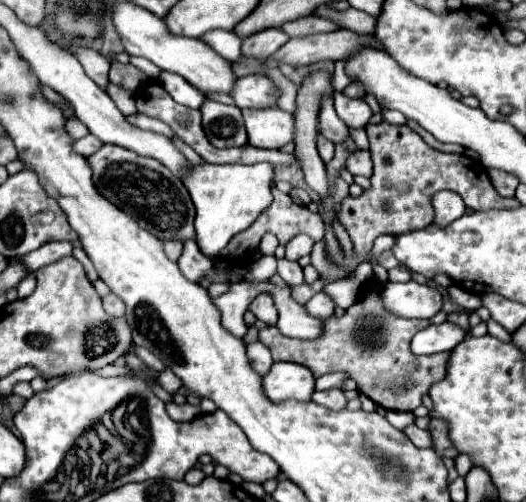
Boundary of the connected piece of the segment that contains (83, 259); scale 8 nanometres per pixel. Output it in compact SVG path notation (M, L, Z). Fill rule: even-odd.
M75 246L75 250L73 250L73 256L85 266L85 272L87 272L87 276L89 276L89 280L91 282L95 282L99 276L97 276L97 272L95 272L95 268L93 268L93 262L89 260L89 256L83 252L83 248L81 246Z

